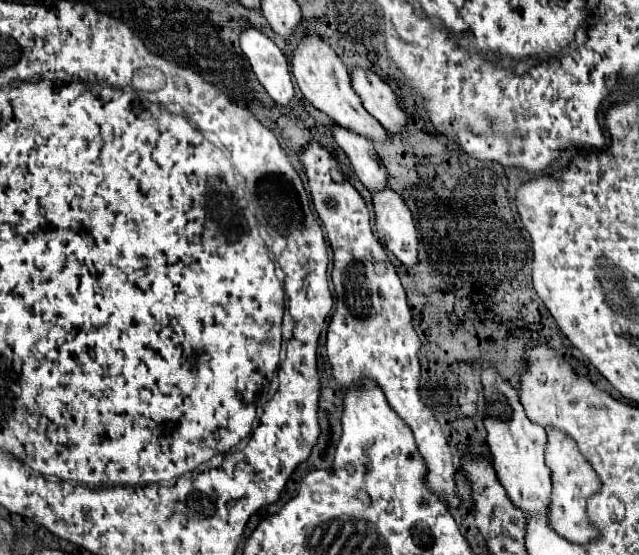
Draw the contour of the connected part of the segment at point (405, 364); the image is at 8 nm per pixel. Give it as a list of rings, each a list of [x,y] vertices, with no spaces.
[[[317,141],[307,143],[299,151],[299,163],[307,175],[313,205],[327,231],[329,245],[333,249],[331,279],[337,293],[337,307],[333,311],[327,329],[327,357],[333,369],[333,377],[345,393],[345,387],[359,385],[361,379],[375,379],[385,391],[389,405],[399,411],[405,423],[411,427],[417,447],[425,457],[429,475],[427,483],[447,505],[457,507],[455,495],[455,467],[447,439],[431,415],[429,407],[419,397],[419,337],[411,325],[411,313],[407,307],[405,289],[389,261],[383,245],[371,231],[369,211],[359,191],[349,183],[339,161]]]

